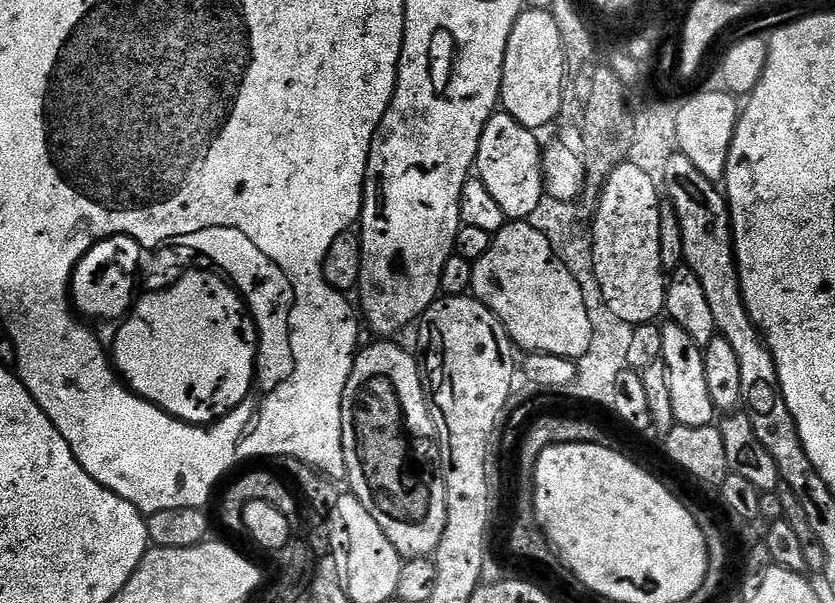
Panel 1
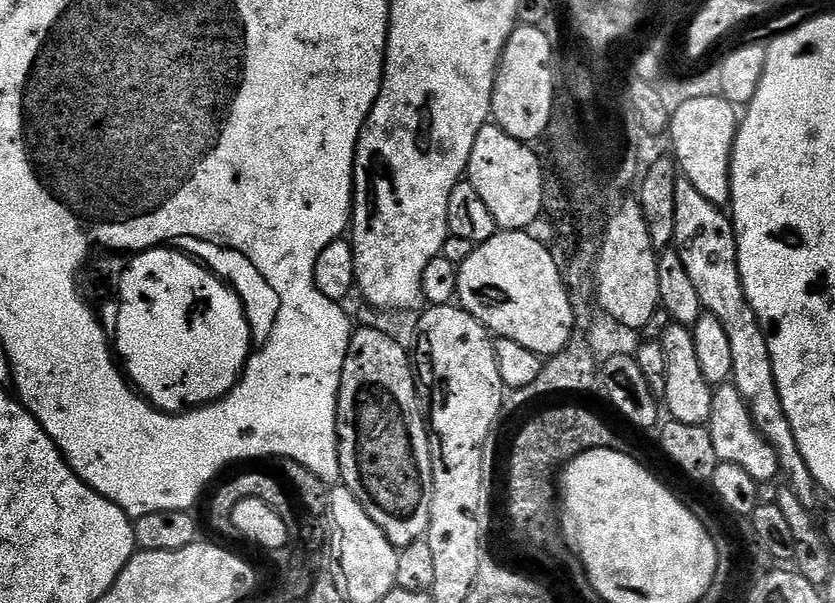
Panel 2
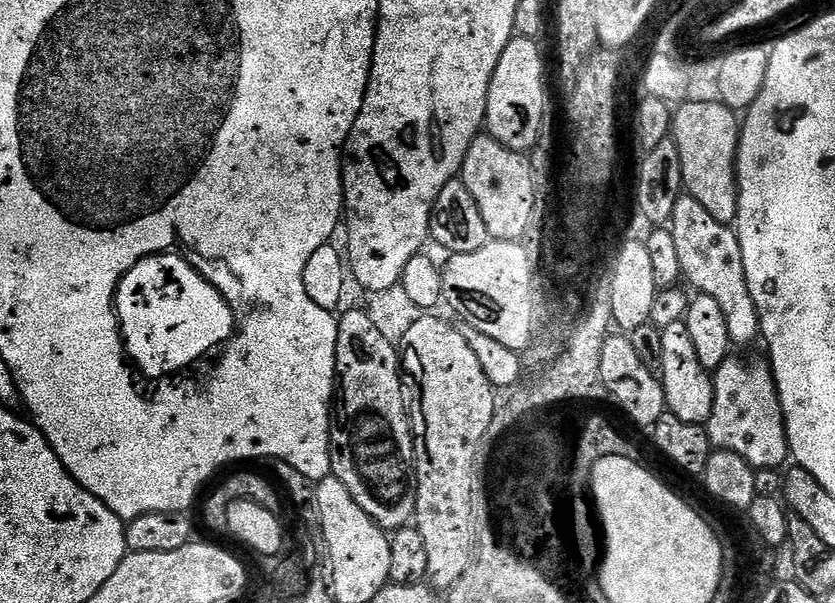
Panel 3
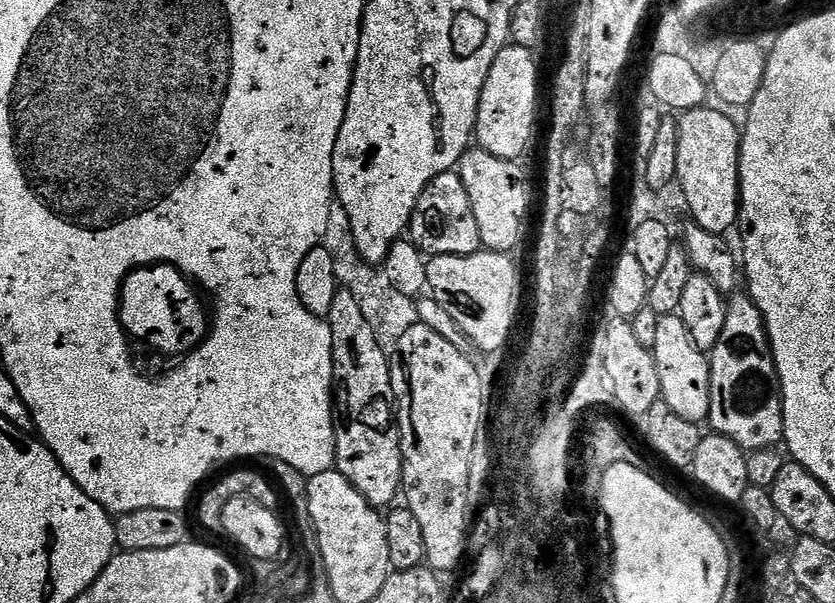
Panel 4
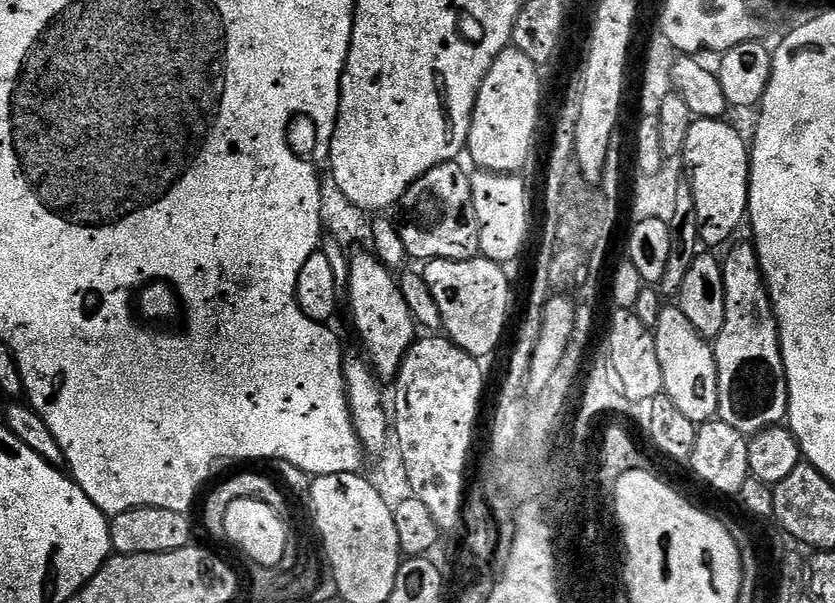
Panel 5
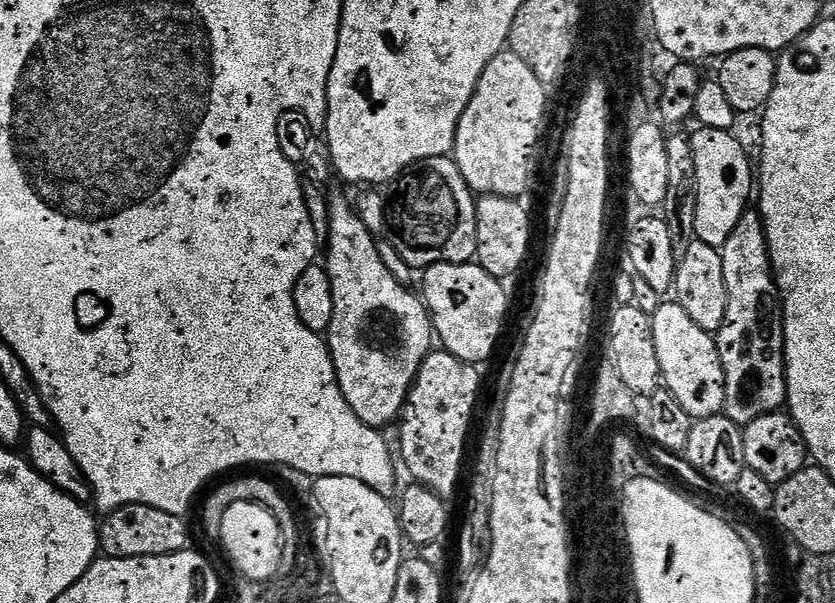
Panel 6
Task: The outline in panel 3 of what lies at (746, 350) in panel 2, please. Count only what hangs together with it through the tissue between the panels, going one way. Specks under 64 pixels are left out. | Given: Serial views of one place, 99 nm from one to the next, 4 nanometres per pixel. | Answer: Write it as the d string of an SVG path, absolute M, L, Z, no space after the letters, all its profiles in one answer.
M681 194L675 202L670 227L678 249L678 262L682 262L681 277L689 280L699 295L714 298L714 302L722 306L722 314L726 314L726 330L730 330L733 345L759 341L760 315L754 306L754 298L750 298L746 266L742 266L742 246L735 227L718 222L718 218L705 210L702 202L687 194Z

